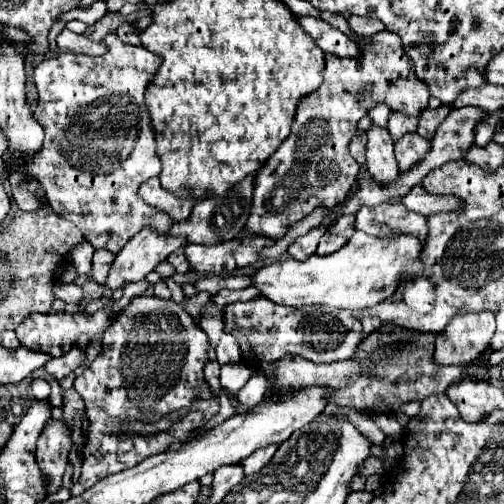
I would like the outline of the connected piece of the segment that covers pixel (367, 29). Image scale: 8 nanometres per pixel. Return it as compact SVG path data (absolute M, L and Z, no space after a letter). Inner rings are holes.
M351 16L351 18L349 18L349 24L351 24L351 28L353 28L359 36L363 36L363 38L367 38L367 40L385 30L383 22L373 20L373 18Z

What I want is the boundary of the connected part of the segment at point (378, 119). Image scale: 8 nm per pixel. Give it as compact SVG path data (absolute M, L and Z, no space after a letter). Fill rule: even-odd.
M377 104L375 108L369 110L369 116L371 116L371 120L373 120L377 126L385 126L389 114L391 114L391 108L389 108L387 104Z

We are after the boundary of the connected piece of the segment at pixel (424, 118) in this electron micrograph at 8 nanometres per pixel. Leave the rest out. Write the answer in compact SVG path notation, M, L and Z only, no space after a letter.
M441 106L441 108L437 108L437 110L425 108L425 110L421 112L421 118L419 118L417 134L423 136L425 140L431 140L433 134L435 134L435 130L437 130L437 126L445 120L445 116L447 116L447 106Z

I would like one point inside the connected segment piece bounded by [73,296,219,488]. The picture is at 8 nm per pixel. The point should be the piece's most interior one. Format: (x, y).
(153, 354)

